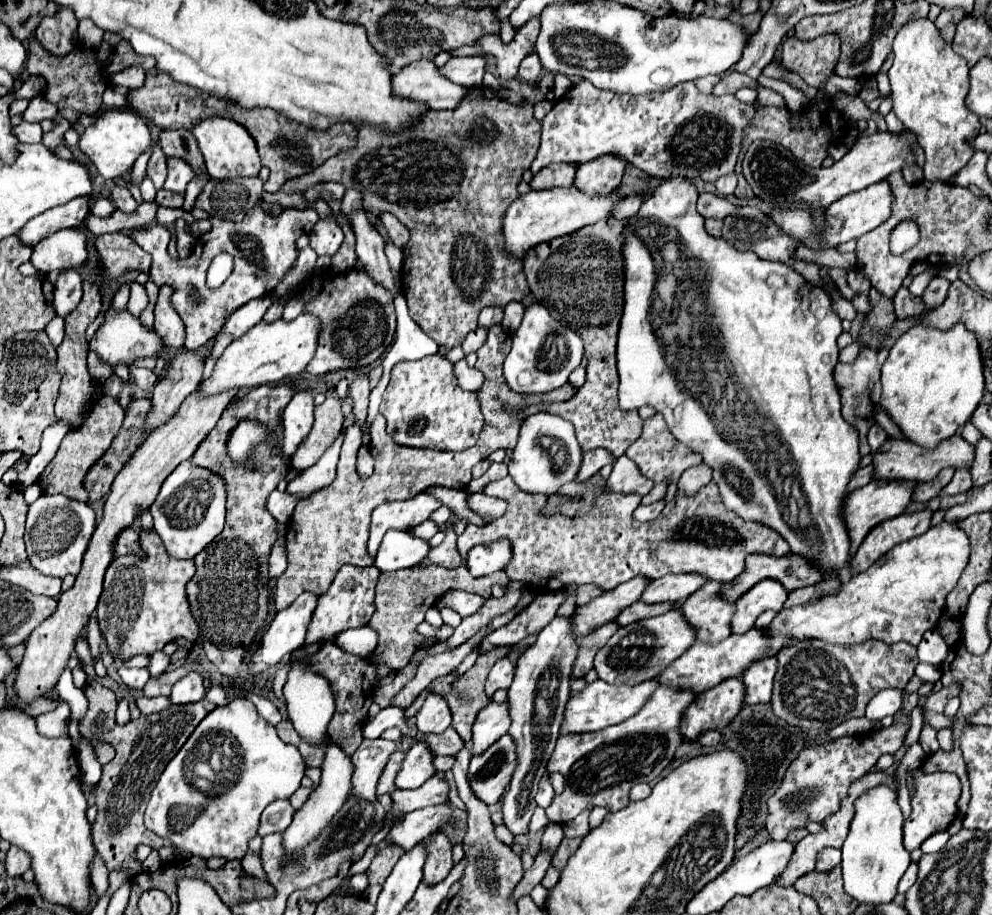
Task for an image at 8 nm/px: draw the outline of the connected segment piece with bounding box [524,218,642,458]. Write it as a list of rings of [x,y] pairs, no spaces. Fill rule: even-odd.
[[[600,220],[572,234],[532,246],[524,258],[524,274],[536,302],[546,306],[554,320],[572,328],[584,340],[584,356],[588,358],[584,386],[564,404],[532,406],[524,416],[534,412],[550,412],[570,420],[584,452],[606,448],[616,458],[642,434],[642,418],[638,412],[622,412],[618,406],[618,372],[616,372],[616,334],[622,318],[622,230],[624,220]]]

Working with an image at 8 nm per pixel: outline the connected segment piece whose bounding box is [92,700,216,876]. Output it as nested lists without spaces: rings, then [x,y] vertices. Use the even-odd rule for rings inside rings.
[[[204,700],[184,706],[174,704],[162,712],[140,716],[138,720],[130,720],[126,726],[116,726],[112,732],[108,732],[108,742],[116,748],[116,756],[102,766],[102,778],[96,794],[98,814],[92,824],[96,852],[102,856],[108,870],[130,870],[130,874],[134,876],[142,868],[132,860],[138,844],[148,844],[154,850],[168,844],[164,838],[154,836],[144,826],[144,808],[150,790],[154,788],[154,782],[158,782],[160,772],[166,768],[166,762],[174,758],[174,754],[194,732],[198,722],[202,722],[202,718],[214,708],[214,704]]]

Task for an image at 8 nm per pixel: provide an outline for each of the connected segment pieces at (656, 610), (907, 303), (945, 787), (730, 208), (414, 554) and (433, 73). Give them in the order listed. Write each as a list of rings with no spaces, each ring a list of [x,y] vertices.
[[[636,602],[632,606],[628,606],[626,610],[622,610],[622,614],[618,616],[618,622],[620,626],[626,626],[626,624],[632,624],[632,622],[638,622],[642,618],[650,618],[650,616],[658,616],[658,614],[664,614],[668,610],[672,610],[674,602],[660,602],[660,604],[646,604],[646,602]]]
[[[904,286],[894,294],[892,302],[894,302],[894,314],[896,314],[896,318],[908,318],[912,314],[924,312],[924,308],[926,308],[922,298],[910,294],[910,290],[904,288]]]
[[[920,770],[914,772],[916,778],[916,796],[912,798],[912,816],[904,822],[904,848],[908,852],[920,848],[920,844],[936,832],[946,830],[954,816],[956,816],[956,802],[960,798],[960,780],[956,774],[922,774]]]
[[[702,192],[698,196],[698,212],[704,218],[726,218],[736,210],[738,210],[738,204],[732,204],[728,198],[722,198],[716,194],[706,194],[706,192]]]
[[[388,530],[378,548],[374,566],[382,572],[410,568],[410,566],[416,566],[420,560],[424,560],[428,552],[430,552],[430,544],[426,540],[416,538],[410,532]]]
[[[432,60],[412,62],[392,78],[394,94],[426,102],[432,110],[454,110],[466,96],[468,88],[454,84],[440,74]]]

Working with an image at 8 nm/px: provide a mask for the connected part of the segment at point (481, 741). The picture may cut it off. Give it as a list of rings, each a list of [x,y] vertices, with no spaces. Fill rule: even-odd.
[[[490,702],[480,710],[474,726],[472,726],[472,752],[478,754],[492,746],[502,734],[510,728],[510,706],[508,702]]]

